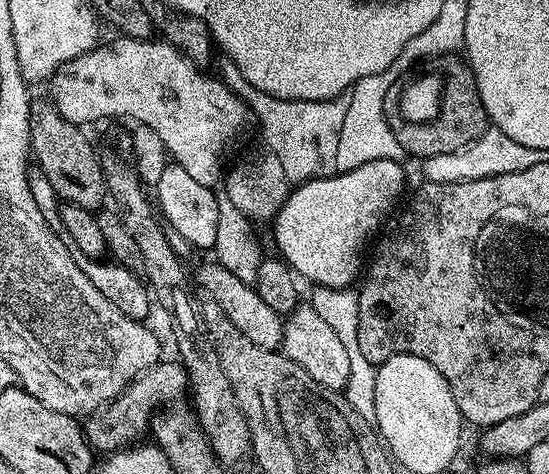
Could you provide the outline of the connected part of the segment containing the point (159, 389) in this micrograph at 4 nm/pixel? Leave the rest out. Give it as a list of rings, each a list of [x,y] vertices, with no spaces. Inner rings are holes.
[[[165,361],[159,362],[153,368],[152,374],[147,373],[135,379],[133,383],[129,383],[116,399],[85,420],[84,434],[87,443],[98,453],[113,453],[137,444],[138,434],[145,429],[146,422],[150,419],[154,399],[158,403],[166,403],[169,399],[176,398],[182,390],[187,390],[187,387],[188,376],[181,366],[169,367]]]

